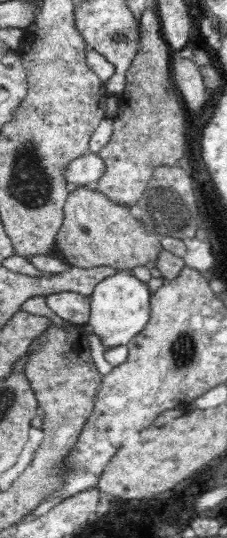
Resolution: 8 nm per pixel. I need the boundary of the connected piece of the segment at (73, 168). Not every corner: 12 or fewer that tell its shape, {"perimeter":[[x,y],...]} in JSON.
{"perimeter":[[99,153],[77,157],[65,169],[69,184],[94,186],[107,166]]}

